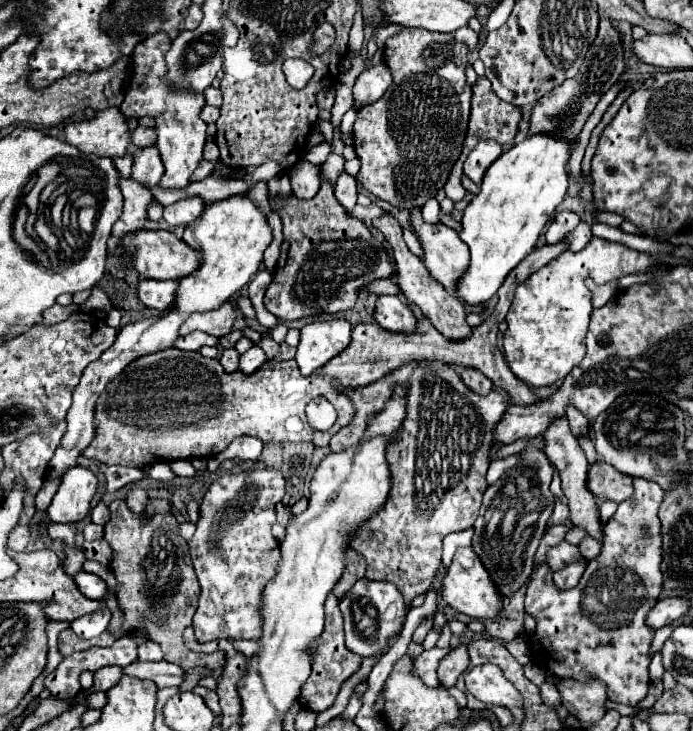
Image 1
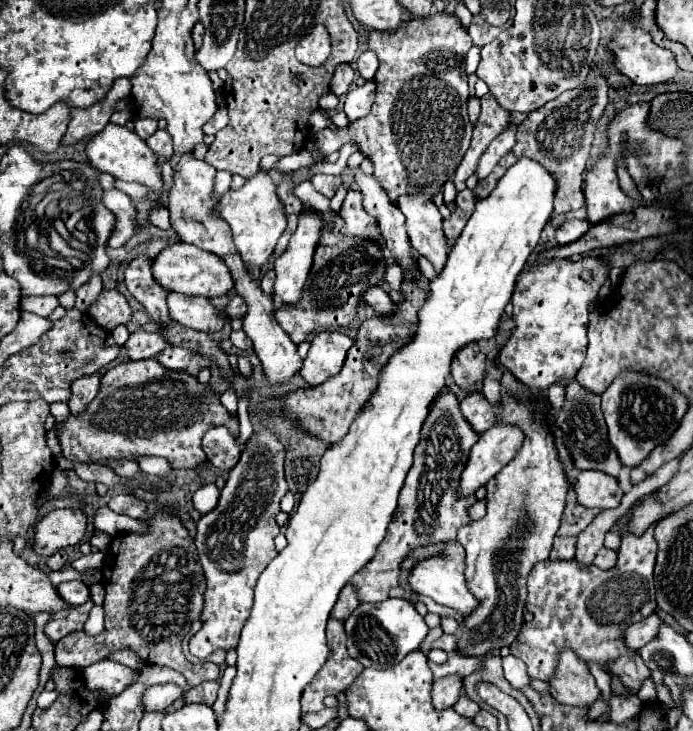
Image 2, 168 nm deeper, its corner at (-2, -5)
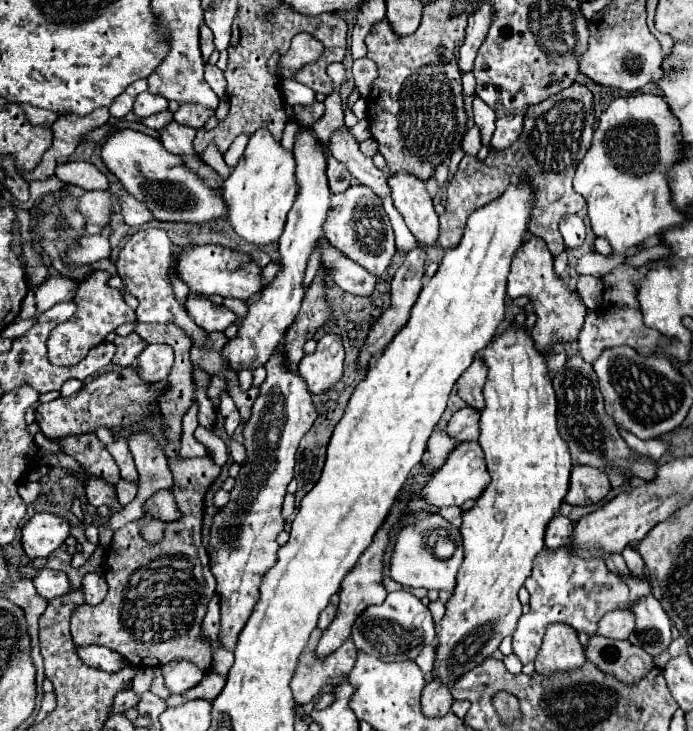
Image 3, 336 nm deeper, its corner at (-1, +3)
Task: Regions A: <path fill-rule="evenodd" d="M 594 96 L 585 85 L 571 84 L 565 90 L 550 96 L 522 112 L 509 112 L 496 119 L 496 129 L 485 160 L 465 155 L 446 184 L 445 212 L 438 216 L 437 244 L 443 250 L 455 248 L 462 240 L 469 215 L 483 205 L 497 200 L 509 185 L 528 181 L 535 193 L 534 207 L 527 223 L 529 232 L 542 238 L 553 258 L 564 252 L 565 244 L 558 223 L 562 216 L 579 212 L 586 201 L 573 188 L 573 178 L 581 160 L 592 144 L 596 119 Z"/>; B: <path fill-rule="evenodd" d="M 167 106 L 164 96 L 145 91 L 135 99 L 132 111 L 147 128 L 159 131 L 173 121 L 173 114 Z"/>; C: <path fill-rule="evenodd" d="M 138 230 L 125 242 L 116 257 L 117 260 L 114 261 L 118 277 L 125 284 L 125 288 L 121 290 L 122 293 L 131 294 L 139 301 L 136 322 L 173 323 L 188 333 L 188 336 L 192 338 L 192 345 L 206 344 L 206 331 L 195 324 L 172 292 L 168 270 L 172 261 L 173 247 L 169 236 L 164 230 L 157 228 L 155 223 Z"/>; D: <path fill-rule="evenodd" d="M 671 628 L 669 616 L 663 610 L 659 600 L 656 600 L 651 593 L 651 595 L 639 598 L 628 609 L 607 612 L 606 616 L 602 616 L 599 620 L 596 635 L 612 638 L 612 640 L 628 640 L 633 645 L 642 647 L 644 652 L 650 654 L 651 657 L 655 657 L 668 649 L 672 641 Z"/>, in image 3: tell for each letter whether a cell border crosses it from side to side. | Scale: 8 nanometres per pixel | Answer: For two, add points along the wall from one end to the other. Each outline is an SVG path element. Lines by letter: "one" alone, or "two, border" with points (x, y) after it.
A: two, border (524, 115), (521, 130), (514, 142), (502, 150), (491, 150)
B: two, border (166, 109), (152, 114), (139, 119)
C: one
D: two, border (627, 609), (634, 616), (634, 627), (628, 639)

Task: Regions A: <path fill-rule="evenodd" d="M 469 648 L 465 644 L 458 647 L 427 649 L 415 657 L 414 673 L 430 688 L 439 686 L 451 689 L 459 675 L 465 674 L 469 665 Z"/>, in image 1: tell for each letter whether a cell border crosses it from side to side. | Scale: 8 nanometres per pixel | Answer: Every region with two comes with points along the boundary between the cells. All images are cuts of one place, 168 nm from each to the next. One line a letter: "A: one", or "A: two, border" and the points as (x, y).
A: two, border (451, 648), (438, 664), (436, 670), (439, 685)

